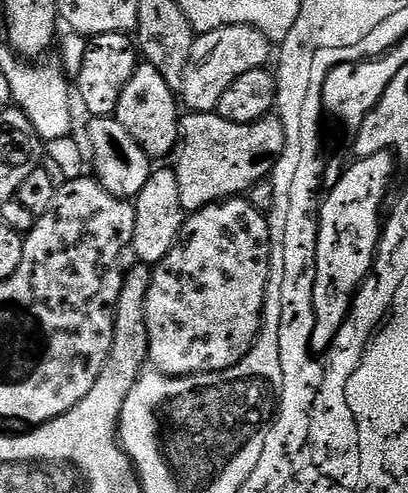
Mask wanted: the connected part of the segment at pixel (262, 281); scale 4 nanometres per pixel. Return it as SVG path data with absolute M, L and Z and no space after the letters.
M246 196L228 197L221 201L214 201L213 204L199 209L190 214L184 220L183 230L179 233L179 239L175 246L155 264L151 271L151 282L149 283L149 295L145 299L145 323L149 327L149 361L158 372L164 373L167 377L184 377L194 373L212 373L213 371L226 371L245 359L259 335L260 318L263 316L263 300L267 294L267 280L270 275L270 233L267 214L257 211L247 202Z

